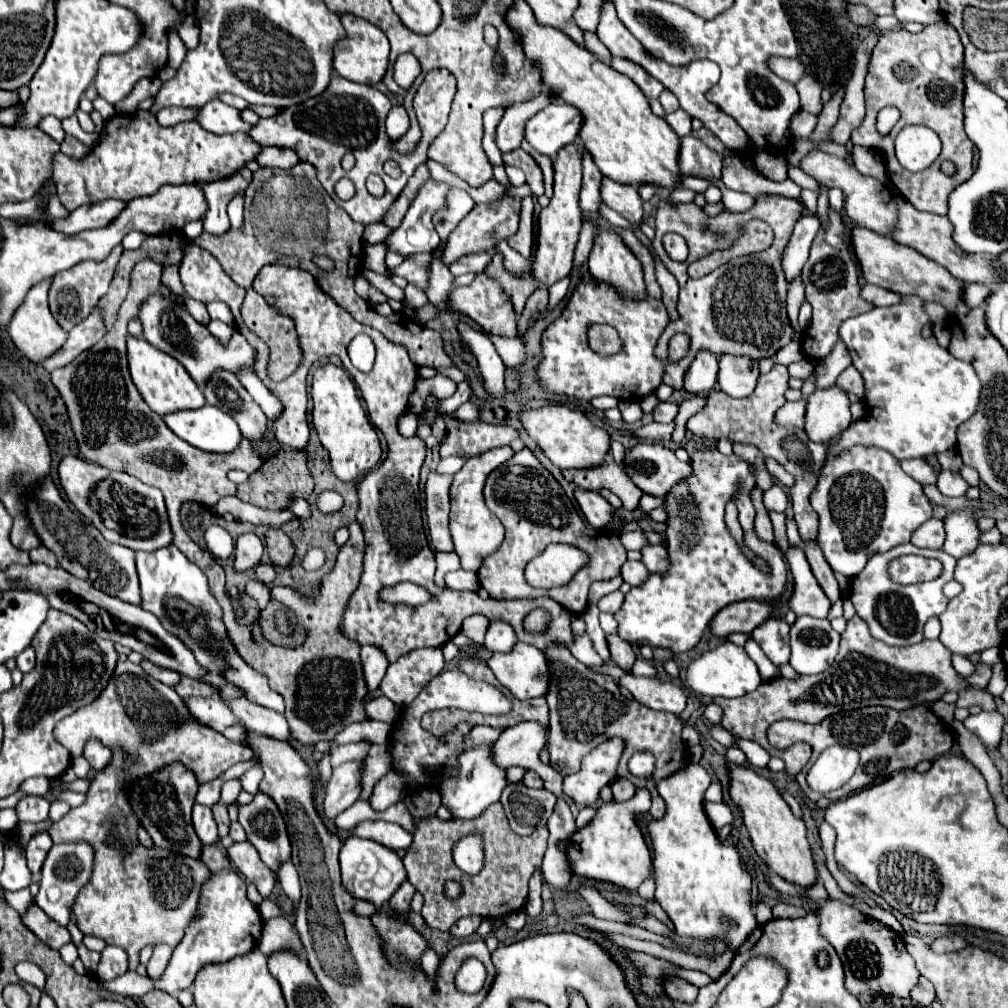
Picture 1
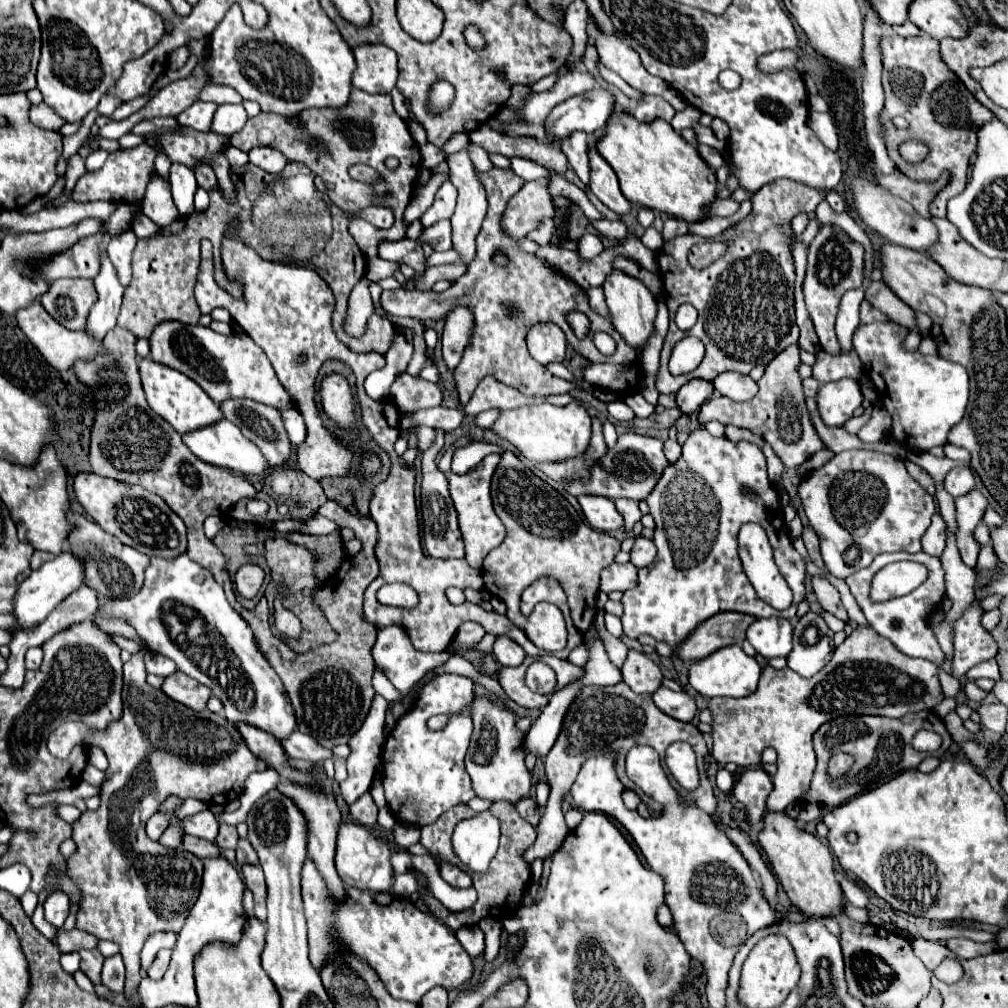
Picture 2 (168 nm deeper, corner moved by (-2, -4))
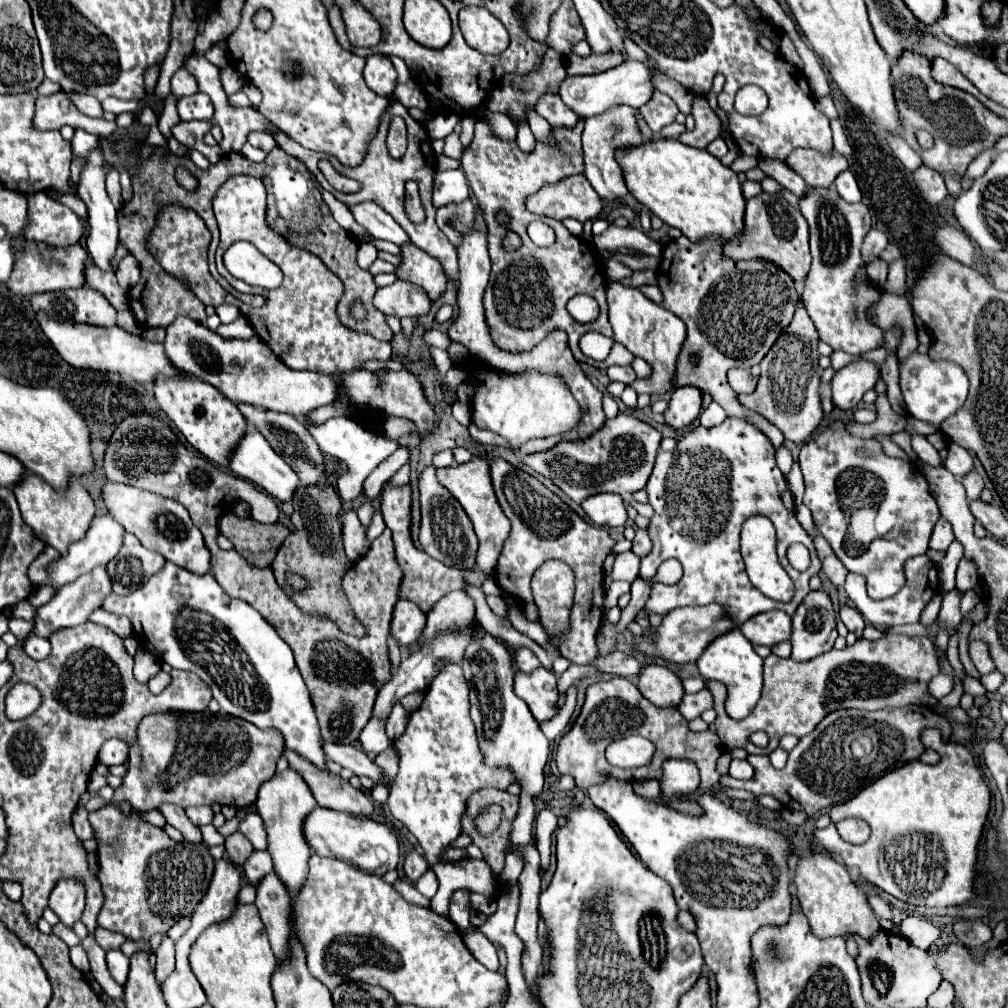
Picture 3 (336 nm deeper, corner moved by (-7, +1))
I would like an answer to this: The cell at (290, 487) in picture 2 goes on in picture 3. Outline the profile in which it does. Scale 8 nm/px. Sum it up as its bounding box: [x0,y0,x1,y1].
[271,484,365,636]

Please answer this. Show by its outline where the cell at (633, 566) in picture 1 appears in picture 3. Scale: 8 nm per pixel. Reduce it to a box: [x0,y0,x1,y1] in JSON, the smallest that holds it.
[605,552,639,588]

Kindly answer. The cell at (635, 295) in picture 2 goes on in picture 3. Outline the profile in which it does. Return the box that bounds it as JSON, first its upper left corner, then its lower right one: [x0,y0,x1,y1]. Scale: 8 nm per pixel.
[607,282,685,394]

